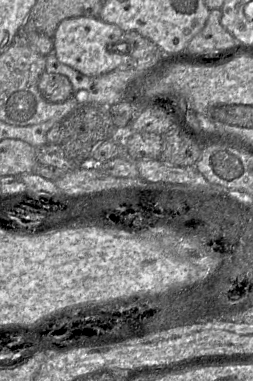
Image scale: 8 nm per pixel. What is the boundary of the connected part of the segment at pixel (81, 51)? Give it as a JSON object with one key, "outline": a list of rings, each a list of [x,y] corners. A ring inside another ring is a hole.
{"outline":[[[99,17],[66,18],[58,24],[52,39],[53,53],[58,61],[86,76],[110,72],[125,66],[129,59],[129,45],[124,41],[124,31]]]}

